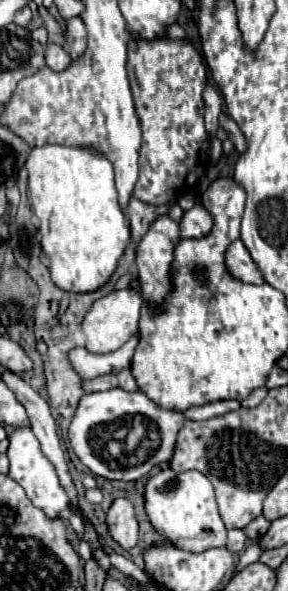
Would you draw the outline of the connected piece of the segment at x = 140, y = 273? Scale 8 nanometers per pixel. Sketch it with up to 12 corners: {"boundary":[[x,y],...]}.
{"boundary":[[159,215],[137,247],[143,299],[163,303],[179,225]]}

